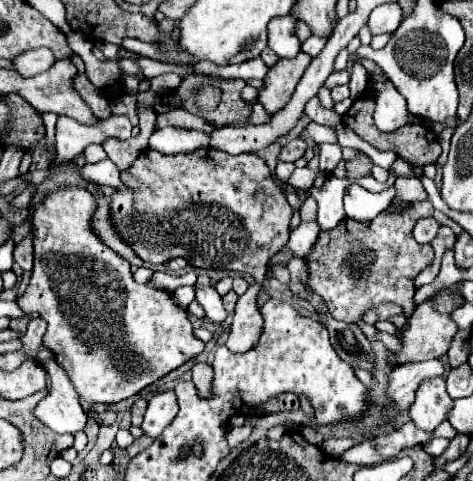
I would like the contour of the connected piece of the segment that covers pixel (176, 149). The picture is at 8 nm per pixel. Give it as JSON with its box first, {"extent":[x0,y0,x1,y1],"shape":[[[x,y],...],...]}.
{"extent":[149,127,209,153],"shape":[[[157,127],[149,137],[149,147],[165,153],[191,153],[201,147],[209,147],[209,135],[195,129],[181,129],[181,127]]]}

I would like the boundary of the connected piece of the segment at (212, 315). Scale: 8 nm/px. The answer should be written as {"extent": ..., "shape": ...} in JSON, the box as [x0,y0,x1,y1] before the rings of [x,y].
{"extent":[197,287,227,323],"shape":[[[197,287],[197,301],[207,313],[207,319],[213,323],[223,323],[227,319],[227,311],[223,309],[221,297],[215,289],[211,287]]]}

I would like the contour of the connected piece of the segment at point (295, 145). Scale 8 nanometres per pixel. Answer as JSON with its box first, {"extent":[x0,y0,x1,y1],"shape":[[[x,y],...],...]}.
{"extent":[279,139,307,161],"shape":[[[293,139],[283,145],[279,153],[279,161],[295,161],[305,155],[305,149],[307,149],[307,143],[303,139]]]}

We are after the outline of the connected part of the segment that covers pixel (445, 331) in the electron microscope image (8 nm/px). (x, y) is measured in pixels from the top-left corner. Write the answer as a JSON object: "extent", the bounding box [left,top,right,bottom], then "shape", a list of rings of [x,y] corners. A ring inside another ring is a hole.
{"extent":[387,301,457,365],"shape":[[[431,301],[421,303],[415,313],[407,319],[407,325],[403,329],[399,329],[399,341],[401,341],[401,349],[399,351],[389,351],[387,361],[391,365],[403,365],[403,363],[415,363],[415,361],[429,361],[435,357],[441,357],[447,353],[453,335],[457,333],[457,325],[453,323],[451,315],[441,315],[433,309]]]}

